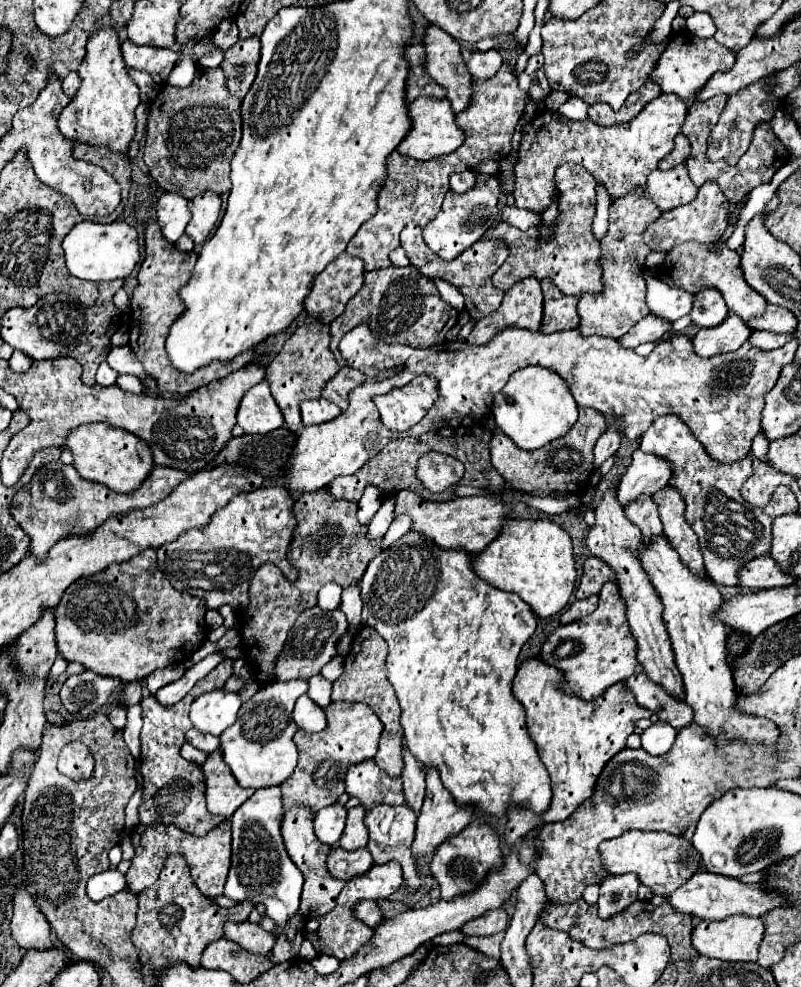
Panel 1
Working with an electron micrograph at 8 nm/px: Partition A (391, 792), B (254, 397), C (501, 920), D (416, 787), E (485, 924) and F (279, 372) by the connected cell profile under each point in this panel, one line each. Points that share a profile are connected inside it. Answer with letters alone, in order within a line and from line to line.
A
B
C E
D
F

